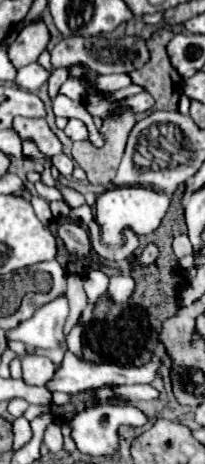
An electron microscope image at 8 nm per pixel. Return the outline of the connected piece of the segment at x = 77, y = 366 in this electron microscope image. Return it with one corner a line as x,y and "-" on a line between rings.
66,352
62,368
58,374
46,384
50,392
66,392
66,394
78,394
82,390
92,390
92,388
102,388
106,384
150,384
152,378
158,374
158,362
150,360
148,364
136,368
136,366
116,366
116,364
94,364
94,362
82,362
76,358
72,352

